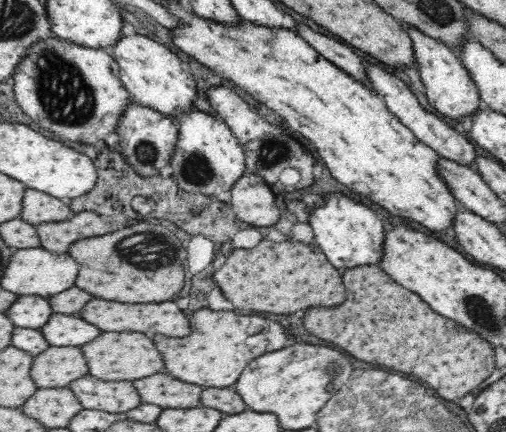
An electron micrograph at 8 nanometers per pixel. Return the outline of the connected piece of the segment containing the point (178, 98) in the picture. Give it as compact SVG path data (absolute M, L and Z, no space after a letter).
M125 35L110 47L109 52L117 61L120 77L128 90L130 101L150 107L166 116L174 117L180 112L195 109L192 101L196 95L196 81L182 69L182 61L168 51L167 47L145 37Z

